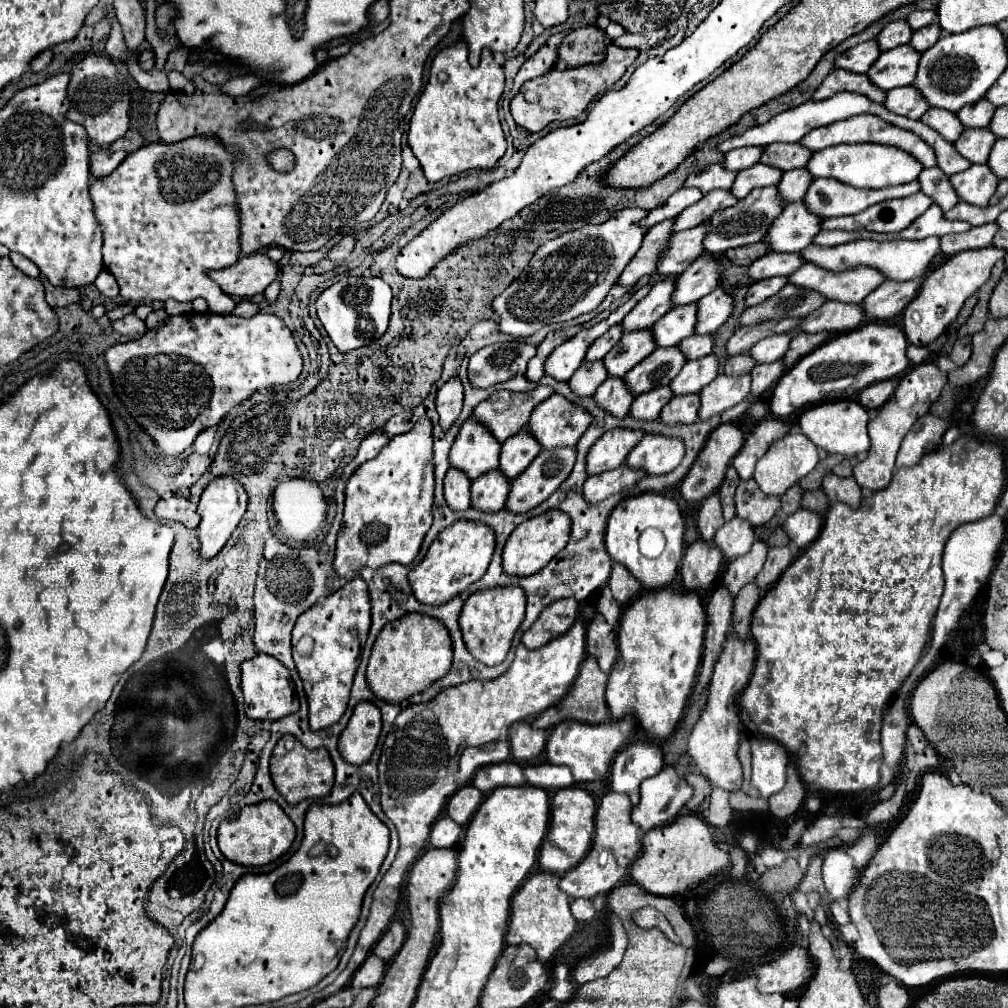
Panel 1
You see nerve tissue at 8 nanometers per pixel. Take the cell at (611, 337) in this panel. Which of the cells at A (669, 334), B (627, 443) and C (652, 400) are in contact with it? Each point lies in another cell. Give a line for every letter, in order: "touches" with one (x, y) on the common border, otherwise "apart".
A: apart
B: apart
C: apart

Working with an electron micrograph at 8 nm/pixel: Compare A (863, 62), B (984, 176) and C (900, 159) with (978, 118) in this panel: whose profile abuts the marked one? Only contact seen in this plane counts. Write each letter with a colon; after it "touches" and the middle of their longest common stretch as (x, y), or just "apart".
A: apart
B: apart
C: apart

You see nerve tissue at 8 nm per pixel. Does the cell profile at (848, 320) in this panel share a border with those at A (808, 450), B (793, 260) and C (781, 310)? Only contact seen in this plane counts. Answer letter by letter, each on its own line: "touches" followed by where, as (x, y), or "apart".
A: apart
B: apart
C: touches (815, 309)

